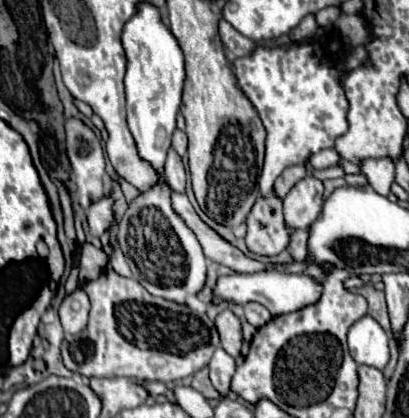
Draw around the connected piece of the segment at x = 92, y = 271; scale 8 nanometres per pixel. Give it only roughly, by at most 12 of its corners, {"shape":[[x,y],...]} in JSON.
{"shape":[[83,246],[79,280],[95,280],[109,264],[109,256]]}

